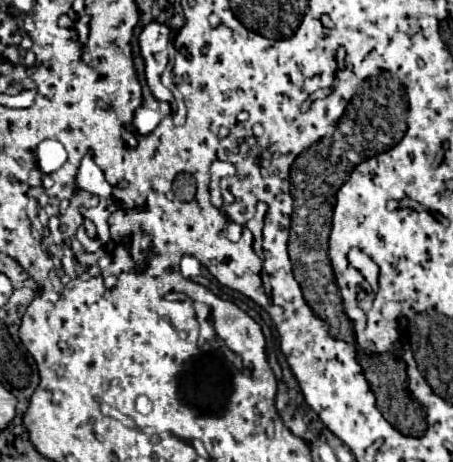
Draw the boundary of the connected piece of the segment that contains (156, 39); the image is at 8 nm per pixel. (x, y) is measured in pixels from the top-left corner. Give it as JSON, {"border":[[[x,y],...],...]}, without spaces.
{"border":[[[149,24],[145,26],[145,30],[141,32],[139,36],[139,46],[141,46],[141,54],[143,54],[143,60],[147,62],[151,54],[157,54],[163,46],[163,38],[165,38],[165,32],[171,32],[169,28],[161,26],[161,24]]]}

